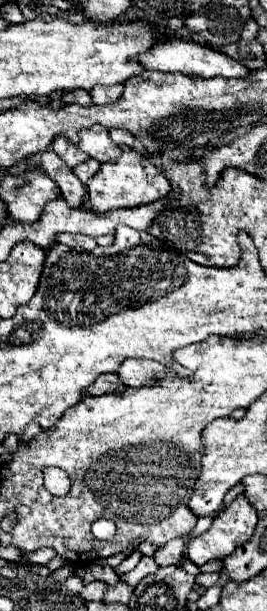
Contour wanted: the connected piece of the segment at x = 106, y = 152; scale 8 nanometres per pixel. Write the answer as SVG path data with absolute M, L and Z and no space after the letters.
M94 125L94 129L82 129L78 147L88 153L88 157L98 159L100 163L114 161L122 155L122 149L110 141L110 129L104 125Z

